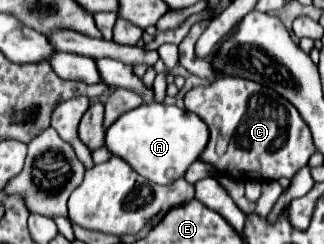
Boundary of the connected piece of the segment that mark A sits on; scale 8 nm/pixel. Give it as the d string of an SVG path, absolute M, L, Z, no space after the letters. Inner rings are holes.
M141 104L139 108L121 114L105 130L107 150L113 156L123 158L137 174L155 184L171 184L181 178L207 146L207 138L209 128L199 116L167 104Z

